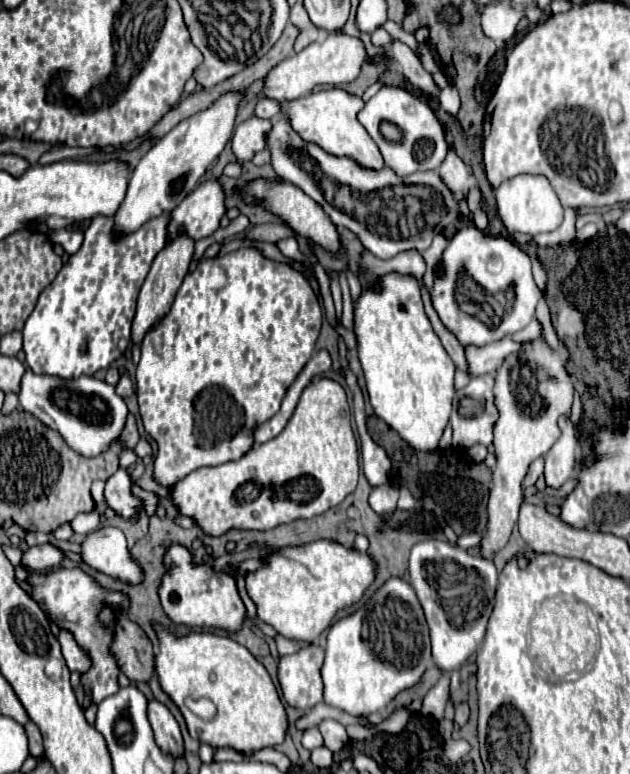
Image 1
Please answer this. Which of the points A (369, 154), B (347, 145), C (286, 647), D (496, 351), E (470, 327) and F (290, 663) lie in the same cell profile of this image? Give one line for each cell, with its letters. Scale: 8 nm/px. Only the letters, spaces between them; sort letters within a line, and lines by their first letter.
A B
C
D
E
F

